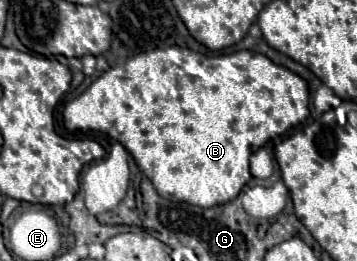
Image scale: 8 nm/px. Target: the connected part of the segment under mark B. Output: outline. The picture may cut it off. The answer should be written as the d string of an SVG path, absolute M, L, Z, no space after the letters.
M172 46L136 54L124 64L106 70L80 96L66 104L64 126L68 130L106 132L132 154L138 168L152 180L160 196L200 208L212 208L234 200L242 186L252 178L248 160L254 150L308 118L308 100L306 80L276 66L262 54L244 50L208 58L192 54L188 48Z

